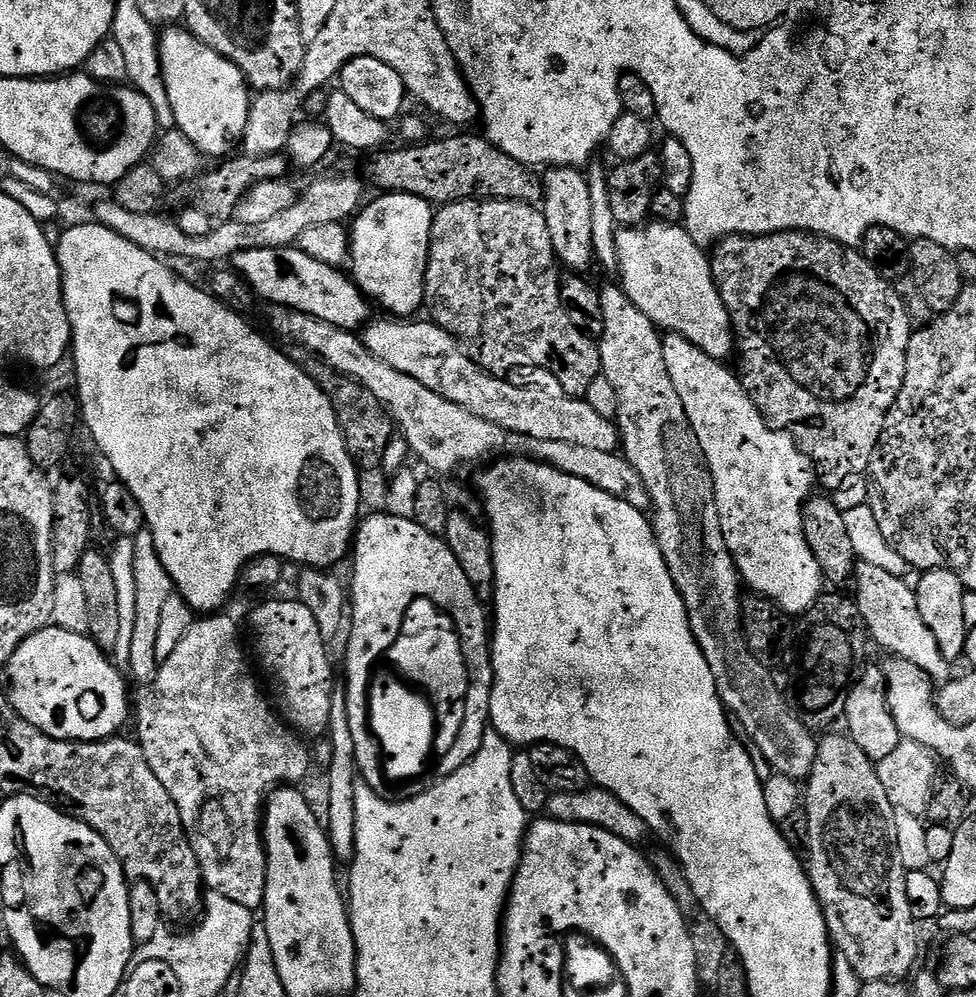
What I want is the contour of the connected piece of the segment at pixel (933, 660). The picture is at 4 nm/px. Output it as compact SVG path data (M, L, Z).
M863 562L857 563L854 585L854 599L860 607L864 626L873 641L876 640L897 660L914 662L918 670L926 673L933 682L944 682L949 679L950 661L938 648L934 634L930 634L930 626L922 622L922 613L918 610L916 594L907 579L886 574L886 570L878 570L878 566L870 566Z

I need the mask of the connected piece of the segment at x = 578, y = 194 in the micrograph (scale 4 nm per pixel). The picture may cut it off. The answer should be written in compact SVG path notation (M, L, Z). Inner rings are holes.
M552 166L547 169L548 173L543 173L544 198L542 201L542 211L546 218L546 226L550 229L550 242L554 246L554 254L557 261L567 271L587 273L588 267L593 267L596 255L594 254L594 229L593 212L590 202L590 186L588 177L580 168L561 168Z

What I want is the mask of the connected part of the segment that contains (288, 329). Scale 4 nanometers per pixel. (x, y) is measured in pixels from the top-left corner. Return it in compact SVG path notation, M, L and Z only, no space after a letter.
M272 306L267 310L269 326L282 339L293 340L293 345L319 356L335 372L349 376L351 380L356 380L366 390L370 390L370 394L378 398L380 405L392 417L393 425L406 438L412 448L412 456L420 459L426 467L433 468L436 472L456 472L463 464L479 465L487 461L491 452L500 452L509 444L513 453L543 460L545 464L553 464L566 474L582 478L590 482L590 486L598 486L598 490L634 506L634 510L647 513L651 509L652 500L648 496L647 486L642 482L642 474L638 474L638 470L634 470L634 466L630 466L628 459L619 451L607 452L594 450L590 446L578 446L574 442L554 442L510 435L502 426L475 416L470 410L442 398L442 394L434 394L434 390L422 386L422 382L402 374L402 370L386 366L382 358L374 358L374 354L370 354L363 339L355 331L339 328L330 322L322 322L310 314L302 314L289 308Z

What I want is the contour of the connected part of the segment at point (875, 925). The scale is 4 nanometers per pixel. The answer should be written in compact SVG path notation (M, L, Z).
M847 734L841 736L828 736L825 740L821 739L816 746L816 757L812 773L809 774L806 787L802 792L802 811L810 818L810 834L806 851L808 851L808 860L806 856L806 871L808 881L812 884L812 889L816 891L816 897L820 900L820 906L824 910L824 917L828 920L828 931L830 939L834 945L835 951L843 959L850 962L850 966L861 978L861 981L869 980L900 980L916 964L916 959L920 956L920 936L916 933L918 922L914 914L910 914L910 901L906 899L906 878L908 869L902 866L902 858L898 855L898 838L896 837L896 814L897 810L886 798L886 790L882 786L882 781L878 779L876 773L876 764L866 754L862 754L862 749Z

